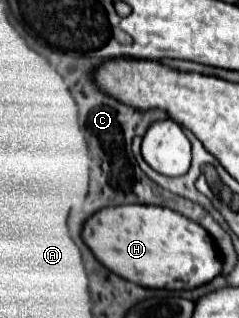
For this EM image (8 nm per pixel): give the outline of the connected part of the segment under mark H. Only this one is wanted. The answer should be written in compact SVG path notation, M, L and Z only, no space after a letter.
M105 207L85 221L81 237L103 267L141 287L193 289L221 273L221 259L211 235L199 223L165 207Z

